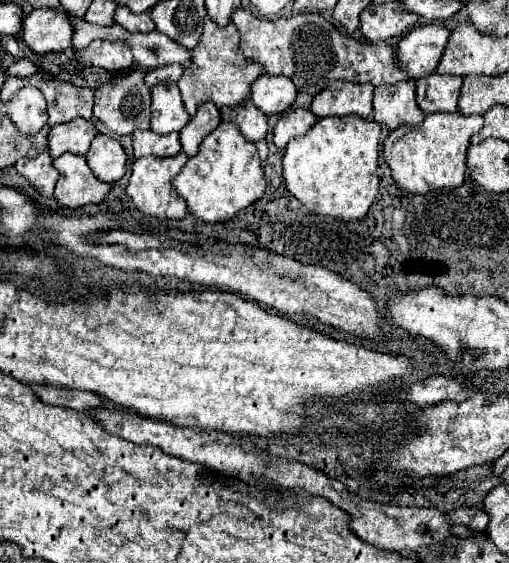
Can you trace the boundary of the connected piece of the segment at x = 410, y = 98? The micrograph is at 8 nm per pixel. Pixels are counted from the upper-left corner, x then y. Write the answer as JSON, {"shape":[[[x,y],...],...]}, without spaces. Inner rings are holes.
{"shape":[[[415,80],[397,82],[393,86],[377,86],[373,92],[373,118],[395,130],[403,124],[421,124],[425,114],[415,102]]]}

